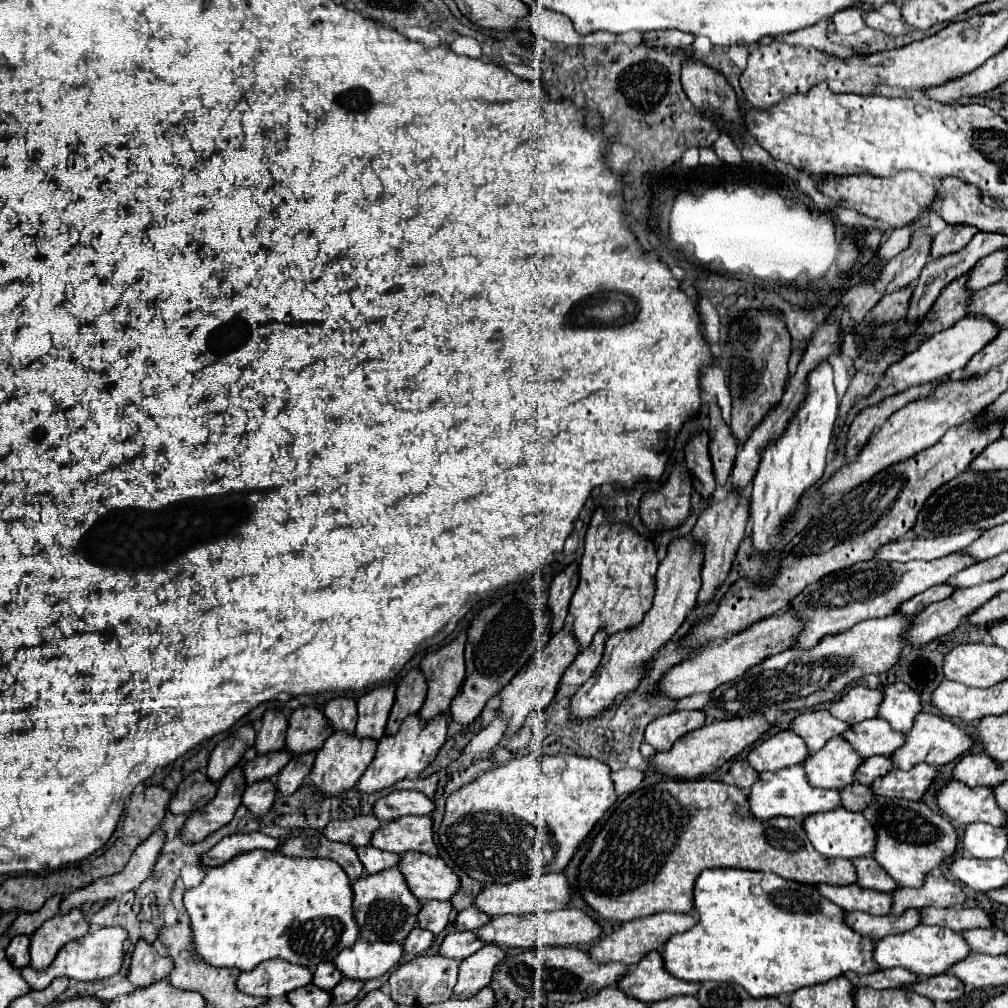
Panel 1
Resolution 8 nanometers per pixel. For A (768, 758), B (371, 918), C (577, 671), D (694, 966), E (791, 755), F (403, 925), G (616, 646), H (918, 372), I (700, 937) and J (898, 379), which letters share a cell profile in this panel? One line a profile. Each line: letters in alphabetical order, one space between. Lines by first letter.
A E
B F
C
D I
G
H J

